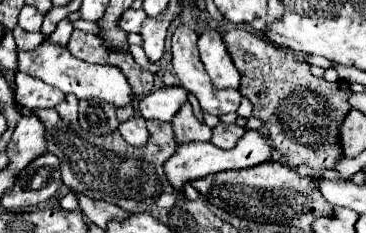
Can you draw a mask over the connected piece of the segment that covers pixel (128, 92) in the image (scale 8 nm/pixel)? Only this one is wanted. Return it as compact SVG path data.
M45 40L39 48L35 48L31 52L19 50L17 70L41 78L43 82L59 88L65 94L73 92L79 100L103 100L103 102L109 102L113 106L127 106L127 104L133 104L133 100L135 100L135 94L133 94L125 74L117 66L89 64L85 60L71 56L63 46L57 46L49 40Z

